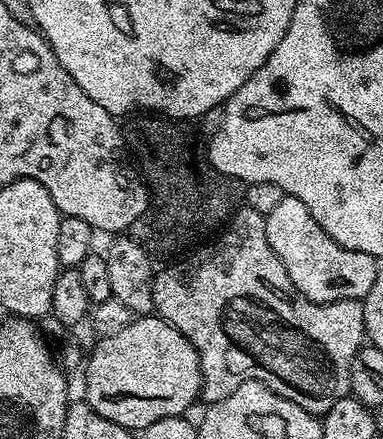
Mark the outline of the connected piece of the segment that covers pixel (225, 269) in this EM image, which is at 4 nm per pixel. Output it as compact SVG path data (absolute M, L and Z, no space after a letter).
M241 206L224 229L207 253L193 253L190 275L176 275L170 267L155 272L152 281L155 314L174 325L194 345L200 358L200 393L205 404L230 397L238 385L253 379L294 401L294 405L302 405L311 415L323 417L339 399L349 398L351 363L366 343L363 302L347 299L315 303L307 299L290 281L278 253L270 249L262 213Z

